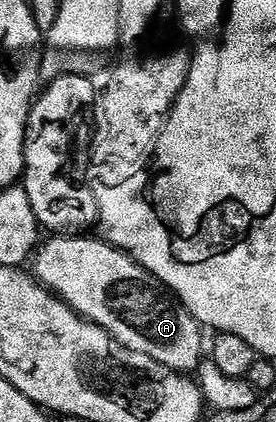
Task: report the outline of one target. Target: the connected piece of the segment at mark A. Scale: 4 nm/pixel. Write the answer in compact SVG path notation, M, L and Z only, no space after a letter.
M50 237L50 240L48 240L47 243L45 240L45 242L37 248L36 258L32 263L32 271L38 282L41 283L43 287L47 287L47 289L54 292L59 299L66 302L66 304L68 304L68 306L78 315L83 315L89 323L95 323L97 327L104 328L105 331L114 338L115 344L117 344L119 348L127 347L128 350L135 351L136 354L143 355L144 358L151 359L152 362L159 363L160 366L166 367L162 369L165 369L170 373L197 372L199 364L202 363L204 359L204 343L202 347L202 334L204 334L204 331L198 320L192 317L192 313L188 313L188 309L179 301L177 295L171 293L148 269L141 267L131 255L124 253L119 249L119 247L113 247L113 245L111 245L105 238L86 238L90 237Z

